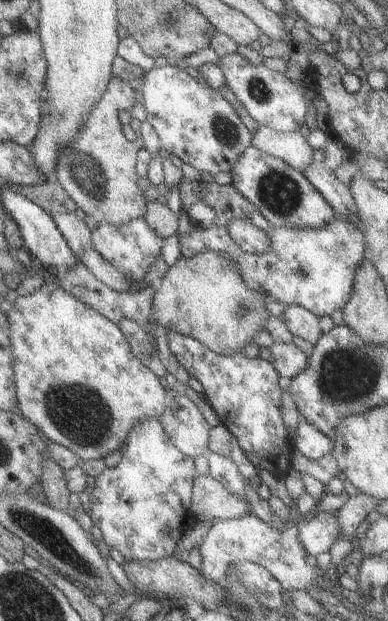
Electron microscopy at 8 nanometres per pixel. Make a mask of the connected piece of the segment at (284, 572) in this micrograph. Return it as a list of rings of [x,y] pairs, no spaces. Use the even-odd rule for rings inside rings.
[[[252,514],[239,519],[215,519],[199,545],[201,563],[198,570],[207,581],[220,583],[231,563],[250,561],[268,569],[281,582],[285,593],[294,589],[310,591],[314,586],[317,590],[325,589],[326,582],[332,583],[328,569],[306,563],[305,550],[298,542],[298,531],[297,523],[287,522],[284,529],[275,529]]]

